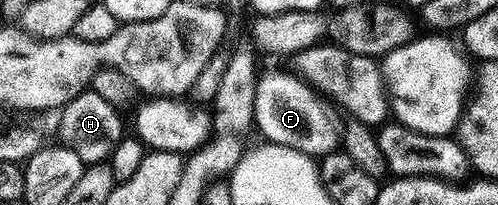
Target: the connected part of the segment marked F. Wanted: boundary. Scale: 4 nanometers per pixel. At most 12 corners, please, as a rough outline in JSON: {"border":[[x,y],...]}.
{"border":[[262,71],[255,128],[268,143],[314,158],[338,133],[314,89],[290,72]]}

